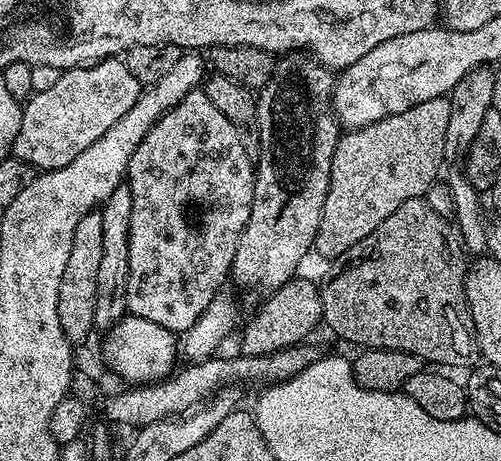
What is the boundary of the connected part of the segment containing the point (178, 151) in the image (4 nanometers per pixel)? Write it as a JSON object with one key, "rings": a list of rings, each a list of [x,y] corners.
{"rings":[[[204,92],[188,93],[186,99],[182,99],[169,113],[163,113],[153,123],[148,134],[142,139],[142,143],[138,143],[126,174],[126,183],[131,187],[134,199],[134,211],[130,215],[130,267],[128,268],[128,285],[124,289],[124,298],[128,304],[127,312],[131,316],[150,319],[150,323],[158,323],[158,327],[166,327],[177,335],[187,333],[190,327],[194,327],[194,323],[198,323],[198,319],[210,307],[217,293],[225,288],[224,280],[229,280],[232,260],[236,254],[240,236],[250,219],[255,182],[254,163],[246,155],[246,147],[242,147],[240,132],[236,130],[234,123],[230,123],[230,119],[226,119],[226,115],[222,115],[222,111],[218,111],[218,107],[214,107],[214,103],[210,103],[210,99]]]}

